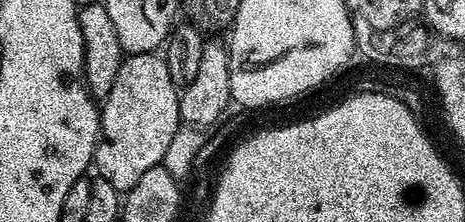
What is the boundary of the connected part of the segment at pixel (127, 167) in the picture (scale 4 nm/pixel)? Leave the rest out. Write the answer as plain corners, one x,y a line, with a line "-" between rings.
136,52
123,61
113,82
113,90
105,93
101,104
99,130
101,139
95,145
94,167
109,186
121,194
137,186
137,178
145,170
160,167
169,142
181,127
179,119
180,89
169,78
169,66
162,55
155,52

